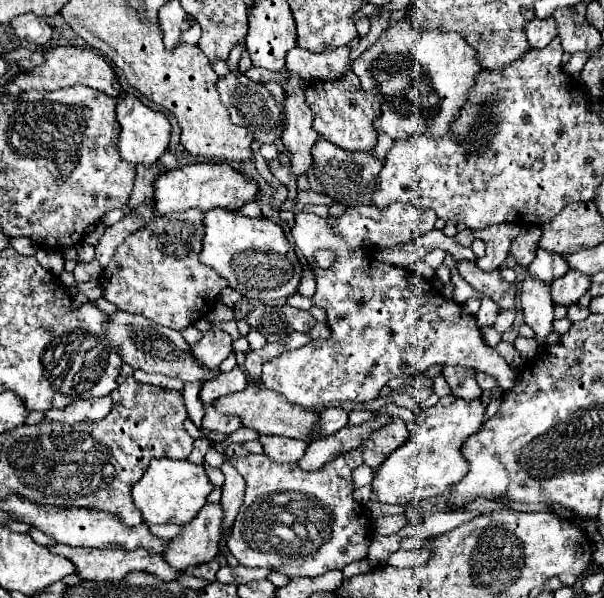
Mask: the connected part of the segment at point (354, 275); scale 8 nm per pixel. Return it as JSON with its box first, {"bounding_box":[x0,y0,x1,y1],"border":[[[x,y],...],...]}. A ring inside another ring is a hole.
{"bounding_box":[262,203,518,411],"border":[[[408,203],[388,205],[388,209],[376,209],[376,205],[358,205],[348,207],[340,217],[318,217],[312,211],[306,211],[298,213],[294,221],[294,243],[308,259],[308,265],[312,267],[316,277],[316,295],[312,297],[312,301],[314,305],[330,313],[330,339],[310,341],[296,351],[286,351],[276,359],[266,361],[262,369],[262,385],[266,389],[286,395],[290,403],[302,405],[304,409],[322,411],[322,407],[332,401],[372,401],[392,377],[416,375],[432,365],[476,367],[478,371],[492,375],[502,389],[512,389],[518,377],[516,371],[512,371],[508,363],[484,343],[474,315],[470,315],[460,303],[442,297],[442,293],[436,291],[430,281],[418,277],[410,269],[386,265],[372,257],[376,249],[412,243],[432,231],[436,223],[436,213],[432,209],[420,209]],[[320,249],[336,253],[336,261],[328,269],[322,269],[314,263],[314,253]]]}

